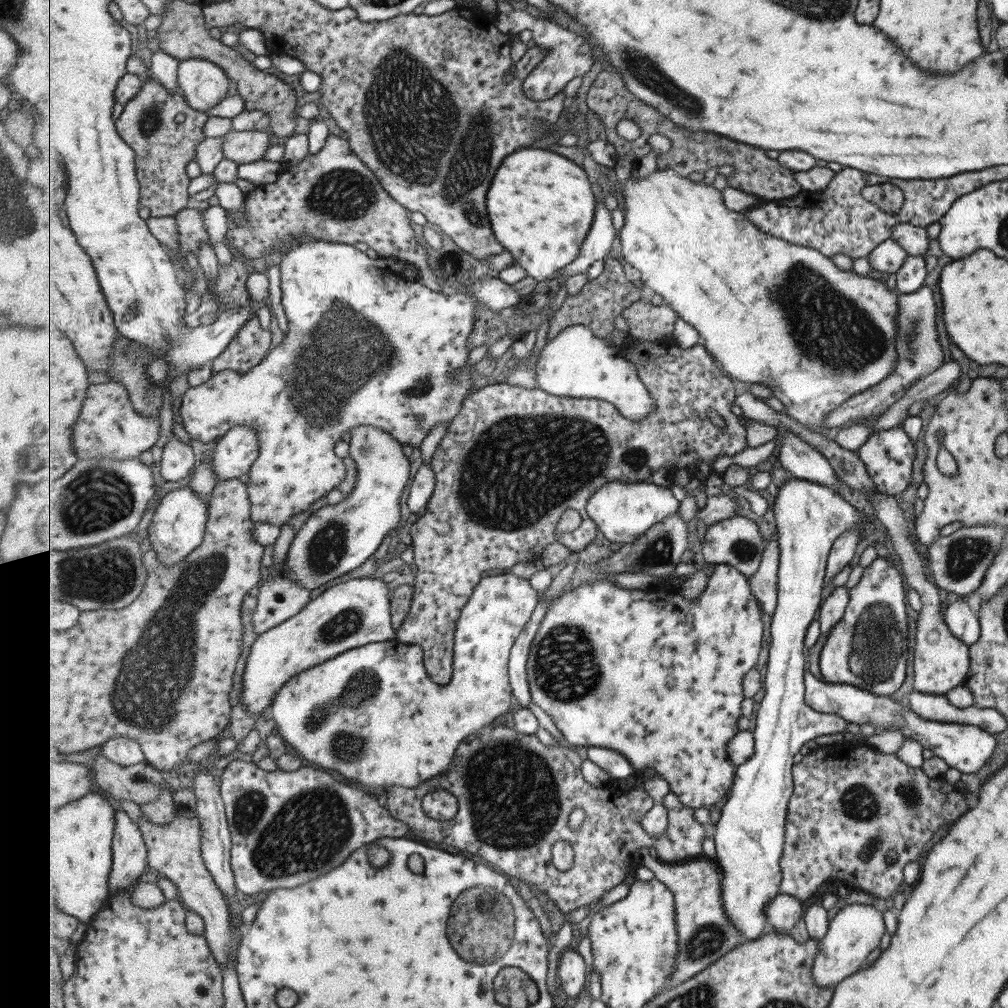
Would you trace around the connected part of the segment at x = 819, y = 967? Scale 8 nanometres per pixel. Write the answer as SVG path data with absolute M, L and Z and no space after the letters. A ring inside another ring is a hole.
M848 904L841 907L828 922L823 938L818 940L818 952L814 958L813 979L817 986L835 986L861 968L862 961L879 944L883 934L881 907Z

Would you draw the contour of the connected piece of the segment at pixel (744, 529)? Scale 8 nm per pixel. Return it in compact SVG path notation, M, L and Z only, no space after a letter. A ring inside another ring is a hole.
M735 515L716 522L703 530L700 538L702 554L706 563L713 565L725 563L735 566L748 578L751 578L759 570L763 554L765 554L766 541L763 540L759 526L757 526L757 522L753 522L752 516Z

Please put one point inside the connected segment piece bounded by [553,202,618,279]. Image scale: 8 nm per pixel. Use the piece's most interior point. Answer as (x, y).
(603, 234)

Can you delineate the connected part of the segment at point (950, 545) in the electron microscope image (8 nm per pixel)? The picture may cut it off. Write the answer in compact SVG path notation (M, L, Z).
M998 524L968 526L929 543L926 546L926 559L934 585L947 592L954 592L960 597L972 593L979 586L985 569L991 564L991 559L998 551L1004 534L1005 527Z

